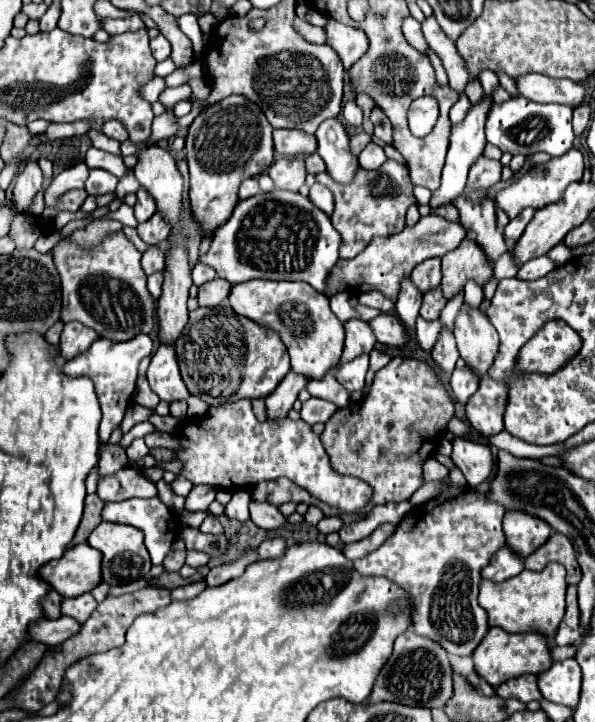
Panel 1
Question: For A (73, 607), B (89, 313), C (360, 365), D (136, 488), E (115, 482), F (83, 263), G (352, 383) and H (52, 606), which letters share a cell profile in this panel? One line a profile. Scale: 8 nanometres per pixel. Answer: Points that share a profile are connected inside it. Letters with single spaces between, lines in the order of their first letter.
A
B F
C G
D E
H

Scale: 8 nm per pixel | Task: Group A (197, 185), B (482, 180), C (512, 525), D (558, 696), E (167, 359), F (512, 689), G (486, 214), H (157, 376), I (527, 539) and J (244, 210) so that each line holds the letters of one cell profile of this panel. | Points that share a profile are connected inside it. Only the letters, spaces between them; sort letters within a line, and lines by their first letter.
A
B
C I
D
E H
F
G
J

